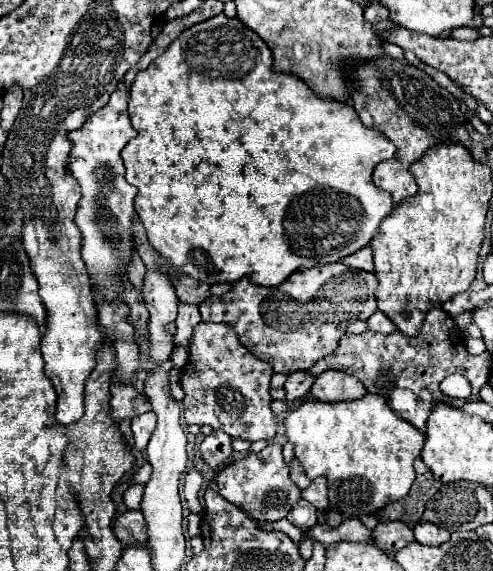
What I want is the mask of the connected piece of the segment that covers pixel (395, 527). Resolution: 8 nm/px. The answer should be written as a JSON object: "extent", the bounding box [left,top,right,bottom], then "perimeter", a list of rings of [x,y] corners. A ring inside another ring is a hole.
{"extent":[374,521,414,555],"perimeter":[[[386,521],[374,529],[374,541],[388,555],[400,551],[404,545],[414,543],[412,529],[402,521]]]}

